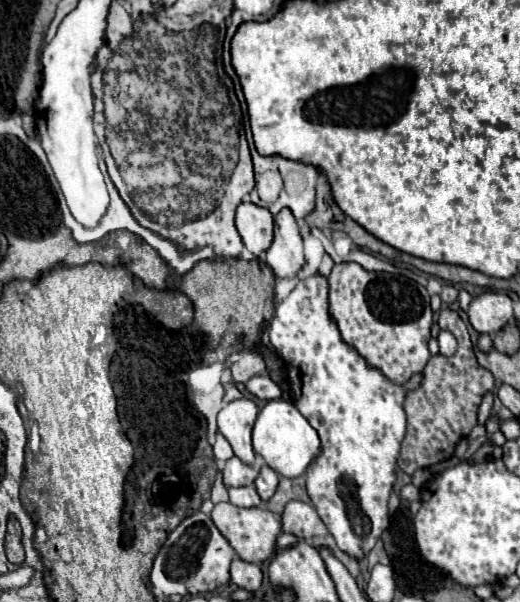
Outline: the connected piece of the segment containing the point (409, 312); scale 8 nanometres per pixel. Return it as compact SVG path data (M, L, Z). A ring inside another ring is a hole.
M357 263L335 265L331 275L327 277L327 283L329 283L329 315L339 327L341 339L349 347L353 347L363 359L367 359L367 365L371 369L381 371L395 385L403 385L413 375L423 371L423 367L431 357L427 343L431 339L431 323L433 323L433 311L425 285L405 275L365 271Z

